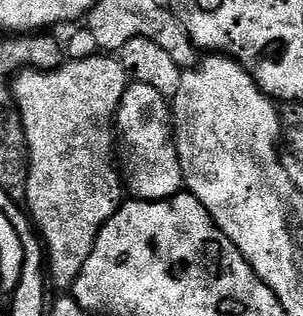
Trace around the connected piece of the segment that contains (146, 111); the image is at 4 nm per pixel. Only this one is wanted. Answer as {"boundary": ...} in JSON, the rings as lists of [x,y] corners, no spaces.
{"boundary":[[[130,83],[117,109],[116,127],[129,143],[129,160],[133,163],[131,192],[138,200],[168,200],[182,191],[181,156],[173,145],[169,108],[161,93],[162,89],[156,84]]]}

